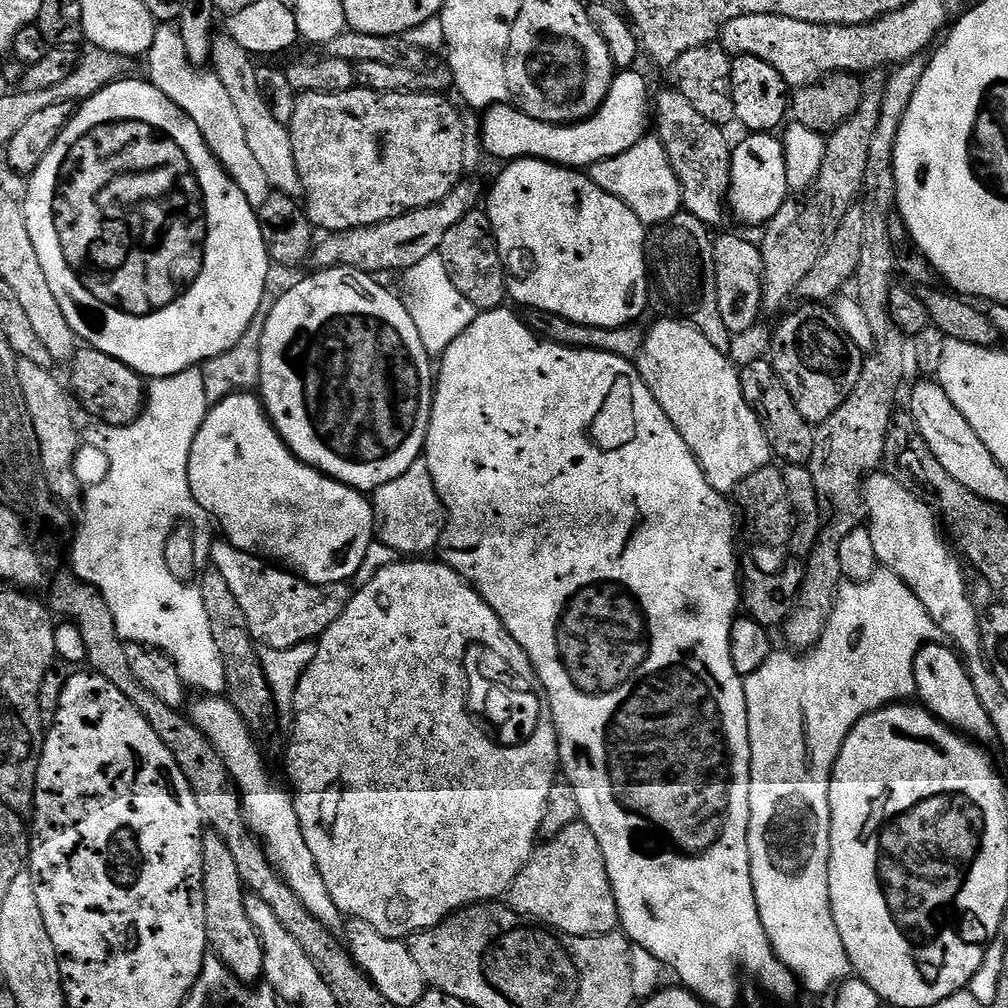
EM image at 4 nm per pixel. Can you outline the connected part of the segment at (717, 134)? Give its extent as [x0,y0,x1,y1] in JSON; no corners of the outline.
[654,86,732,230]

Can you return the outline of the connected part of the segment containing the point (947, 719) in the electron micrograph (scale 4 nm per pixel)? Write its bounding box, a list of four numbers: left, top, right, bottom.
[914,643,996,741]

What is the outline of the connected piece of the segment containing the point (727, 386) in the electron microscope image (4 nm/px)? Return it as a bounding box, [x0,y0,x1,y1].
[635,318,773,494]

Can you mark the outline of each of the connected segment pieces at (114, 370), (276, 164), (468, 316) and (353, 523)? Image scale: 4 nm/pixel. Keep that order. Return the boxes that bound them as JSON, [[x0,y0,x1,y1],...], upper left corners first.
[[71,346,146,426],[211,34,301,196],[407,252,478,358],[188,392,374,584]]

